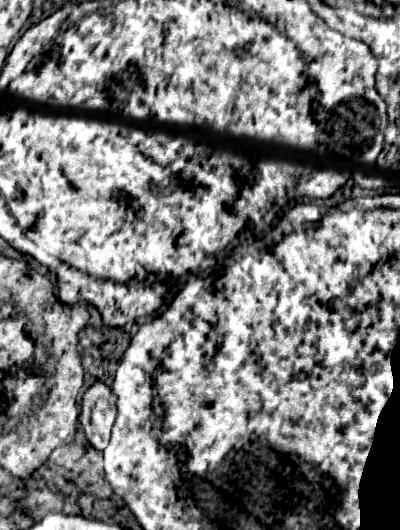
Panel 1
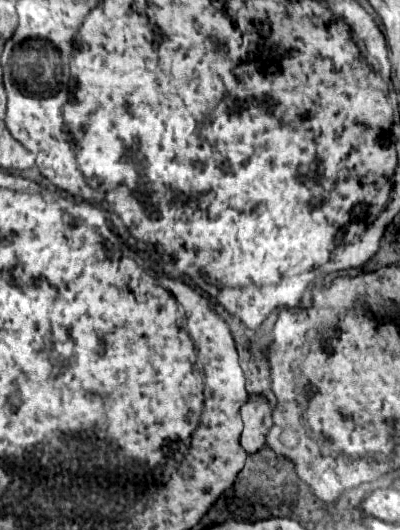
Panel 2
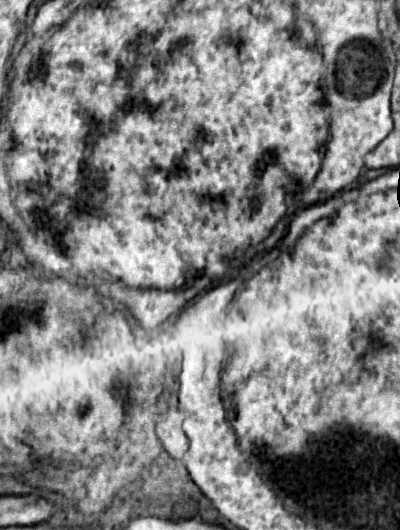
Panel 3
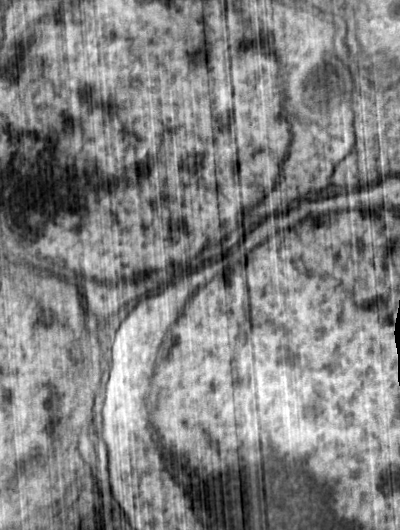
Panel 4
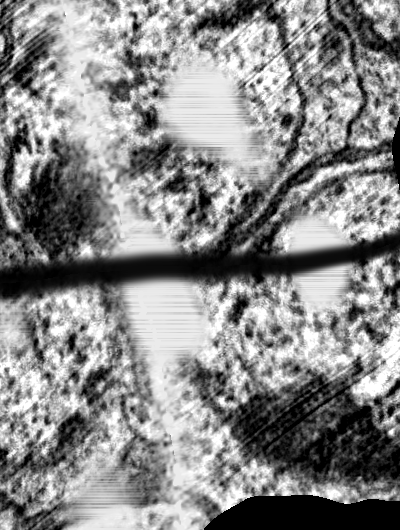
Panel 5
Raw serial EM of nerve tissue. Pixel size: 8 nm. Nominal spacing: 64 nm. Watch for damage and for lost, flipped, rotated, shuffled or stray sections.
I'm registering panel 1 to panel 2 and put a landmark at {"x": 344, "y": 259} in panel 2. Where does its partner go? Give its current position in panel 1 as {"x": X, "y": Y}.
{"x": 30, "y": 243}

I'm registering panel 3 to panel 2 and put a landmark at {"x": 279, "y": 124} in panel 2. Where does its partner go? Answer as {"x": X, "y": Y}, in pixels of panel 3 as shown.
{"x": 119, "y": 129}

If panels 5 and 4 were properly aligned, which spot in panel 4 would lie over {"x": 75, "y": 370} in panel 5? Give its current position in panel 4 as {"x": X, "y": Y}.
{"x": 39, "y": 413}

